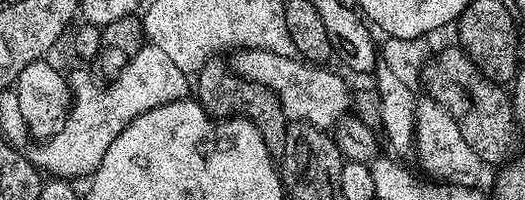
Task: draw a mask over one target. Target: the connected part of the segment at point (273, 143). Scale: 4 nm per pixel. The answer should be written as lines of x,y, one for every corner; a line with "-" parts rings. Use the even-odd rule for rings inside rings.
225,57
207,58
196,75
196,101
206,109
211,118
246,118
260,132
271,156
281,156
286,143
288,119
282,110
278,95
272,93
264,84
249,82
239,76

